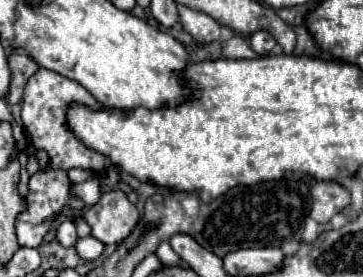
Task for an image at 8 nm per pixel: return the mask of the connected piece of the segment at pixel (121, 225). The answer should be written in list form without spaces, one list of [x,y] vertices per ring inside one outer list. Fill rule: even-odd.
[[[111,190],[105,192],[83,218],[91,226],[91,236],[103,244],[117,244],[131,234],[139,220],[139,212],[123,190]]]

